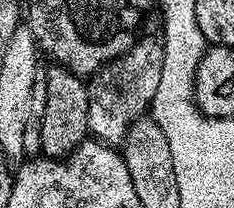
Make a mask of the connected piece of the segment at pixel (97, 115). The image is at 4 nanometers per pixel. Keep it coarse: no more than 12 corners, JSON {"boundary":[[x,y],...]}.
{"boundary":[[161,39],[134,44],[120,81],[88,106],[89,133],[121,145],[149,111],[163,69]]}

